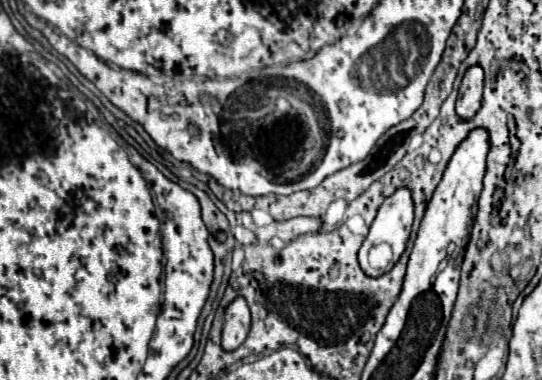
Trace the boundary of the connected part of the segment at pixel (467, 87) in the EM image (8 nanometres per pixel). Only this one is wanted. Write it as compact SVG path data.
M472 66L460 86L458 100L456 100L456 114L462 120L474 118L474 114L480 110L482 102L482 82L484 82L484 72L480 66Z

